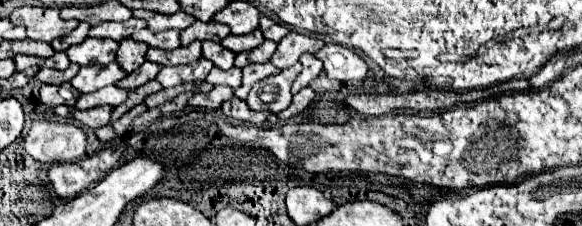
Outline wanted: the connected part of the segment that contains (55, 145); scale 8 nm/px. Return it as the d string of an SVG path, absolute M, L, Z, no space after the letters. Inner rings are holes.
M36 121L24 139L24 149L40 163L76 161L86 153L86 133L72 123Z

